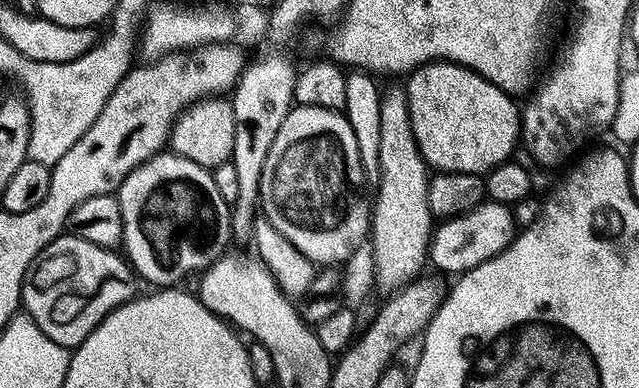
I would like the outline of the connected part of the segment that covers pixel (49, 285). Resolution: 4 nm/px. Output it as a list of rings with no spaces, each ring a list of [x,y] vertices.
[[[60,235],[56,241],[45,246],[41,251],[41,255],[37,255],[37,259],[33,259],[33,263],[25,275],[25,279],[23,280],[23,299],[21,302],[22,312],[26,316],[31,317],[33,323],[37,323],[37,327],[41,327],[41,331],[45,331],[45,335],[49,335],[49,339],[53,339],[53,343],[61,343],[67,349],[74,350],[75,346],[82,343],[114,309],[121,307],[127,301],[134,301],[137,296],[137,290],[135,290],[135,281],[137,282],[136,272],[120,254],[119,258],[115,252],[114,248],[102,249],[100,245],[94,245],[74,235]]]

